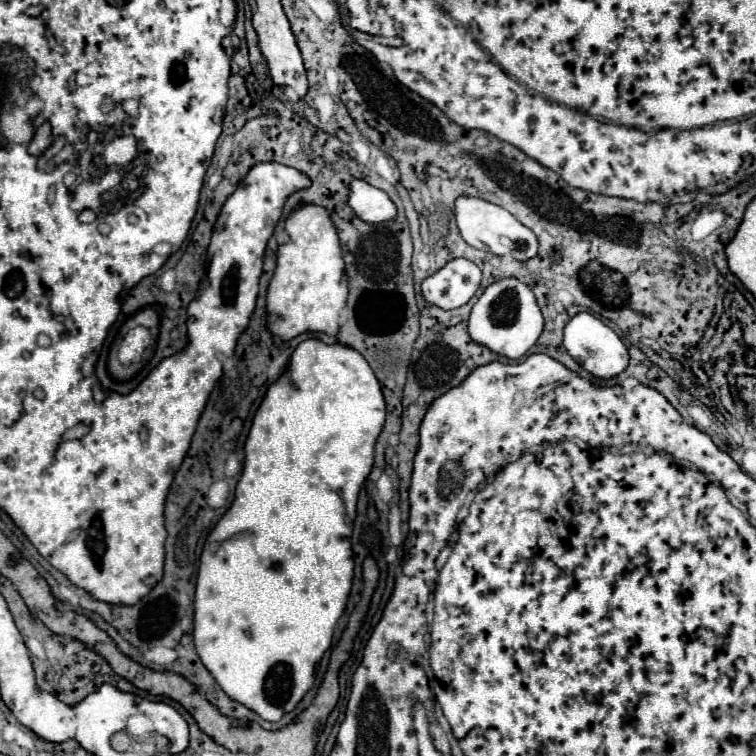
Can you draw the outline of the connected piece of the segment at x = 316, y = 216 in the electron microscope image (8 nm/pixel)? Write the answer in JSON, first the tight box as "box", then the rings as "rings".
{"box":[267,208,347,342],"rings":[[[297,208],[285,222],[285,230],[291,238],[289,244],[279,246],[277,268],[267,290],[267,326],[277,342],[289,342],[305,332],[323,332],[335,336],[339,332],[339,312],[347,302],[347,278],[341,258],[341,244],[335,226],[323,208]]]}

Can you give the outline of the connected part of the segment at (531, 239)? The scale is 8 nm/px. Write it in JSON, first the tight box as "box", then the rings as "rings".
{"box":[455,196,539,262],"rings":[[[459,196],[459,200],[455,202],[455,218],[457,218],[457,226],[459,226],[463,240],[471,244],[473,248],[491,252],[495,256],[511,256],[519,262],[527,262],[537,256],[539,240],[533,234],[533,230],[529,230],[513,214],[509,214],[505,208],[497,204],[491,204],[481,198]]]}

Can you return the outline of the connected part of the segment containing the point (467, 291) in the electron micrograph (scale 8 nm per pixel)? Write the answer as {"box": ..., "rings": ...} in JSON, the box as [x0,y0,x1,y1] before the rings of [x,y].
{"box":[421,258,481,310],"rings":[[[467,258],[449,260],[439,272],[425,278],[421,288],[429,304],[453,310],[467,304],[481,286],[481,270]]]}

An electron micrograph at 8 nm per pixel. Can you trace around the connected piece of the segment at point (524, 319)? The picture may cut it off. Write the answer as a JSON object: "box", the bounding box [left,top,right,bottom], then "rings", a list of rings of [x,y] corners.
{"box":[469,278,543,360],"rings":[[[515,278],[493,282],[489,288],[485,288],[485,292],[471,310],[469,336],[473,338],[473,342],[487,346],[491,352],[509,360],[519,360],[523,354],[527,354],[529,348],[539,340],[541,332],[543,316],[537,306],[537,300],[529,286]]]}

